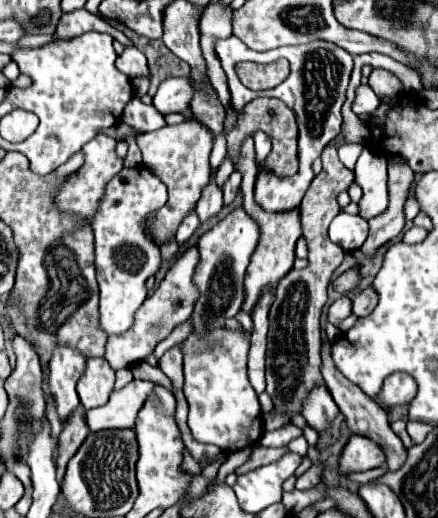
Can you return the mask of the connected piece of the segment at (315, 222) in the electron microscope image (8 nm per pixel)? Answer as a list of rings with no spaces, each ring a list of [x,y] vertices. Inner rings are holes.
[[[329,144],[323,154],[323,170],[313,178],[311,186],[301,200],[301,226],[303,236],[309,246],[309,266],[303,270],[291,270],[275,288],[275,302],[269,312],[269,336],[267,336],[267,394],[271,396],[277,412],[287,412],[289,416],[301,414],[303,398],[321,380],[321,308],[327,302],[327,286],[335,268],[343,262],[343,250],[333,244],[327,236],[331,220],[339,214],[337,194],[347,190],[353,182],[353,172],[349,172],[338,157],[339,146]]]

